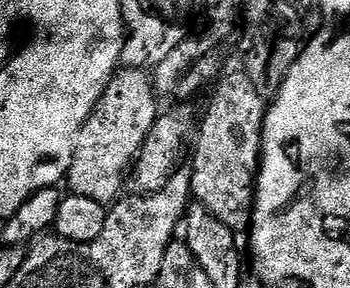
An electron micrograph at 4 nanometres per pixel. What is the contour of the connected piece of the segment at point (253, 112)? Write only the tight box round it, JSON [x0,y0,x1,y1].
[190,72,266,235]

